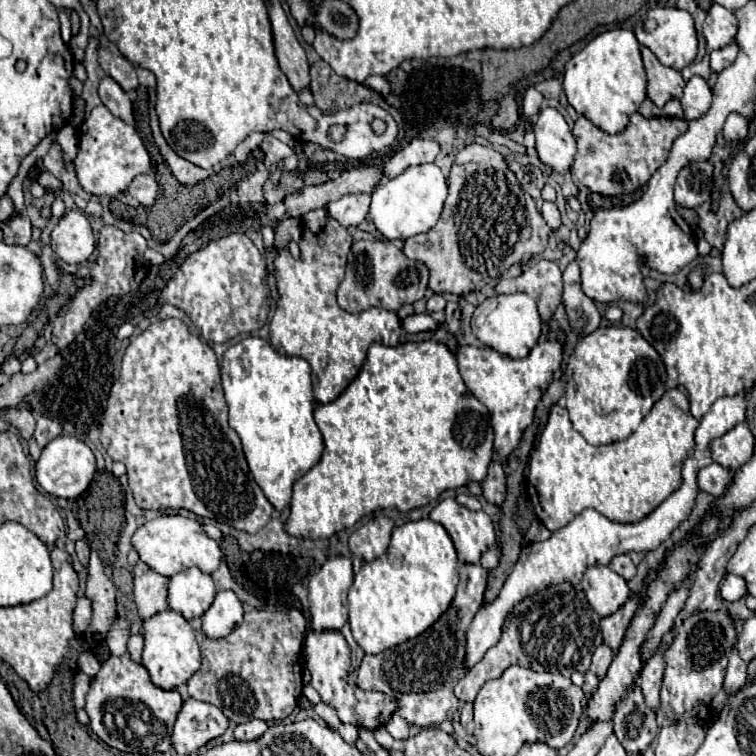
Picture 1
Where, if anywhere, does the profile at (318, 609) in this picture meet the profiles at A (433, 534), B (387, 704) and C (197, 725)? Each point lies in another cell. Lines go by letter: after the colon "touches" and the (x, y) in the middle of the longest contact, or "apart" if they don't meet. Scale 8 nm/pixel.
A: touches (347, 598)
B: touches (323, 630)
C: apart

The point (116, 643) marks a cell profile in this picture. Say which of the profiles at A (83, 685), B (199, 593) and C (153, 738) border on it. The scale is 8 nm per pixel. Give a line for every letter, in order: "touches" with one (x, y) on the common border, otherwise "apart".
A: apart
B: apart
C: touches (118, 655)

